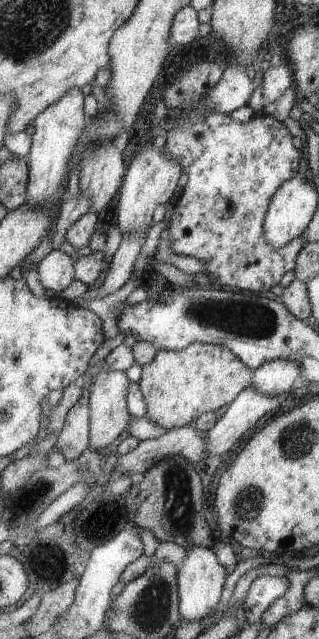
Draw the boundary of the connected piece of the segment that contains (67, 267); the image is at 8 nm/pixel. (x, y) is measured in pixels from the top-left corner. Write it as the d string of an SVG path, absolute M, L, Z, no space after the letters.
M53 250L48 257L37 264L39 280L42 286L50 292L59 295L64 288L70 286L70 278L74 280L74 261L67 253L60 250Z

